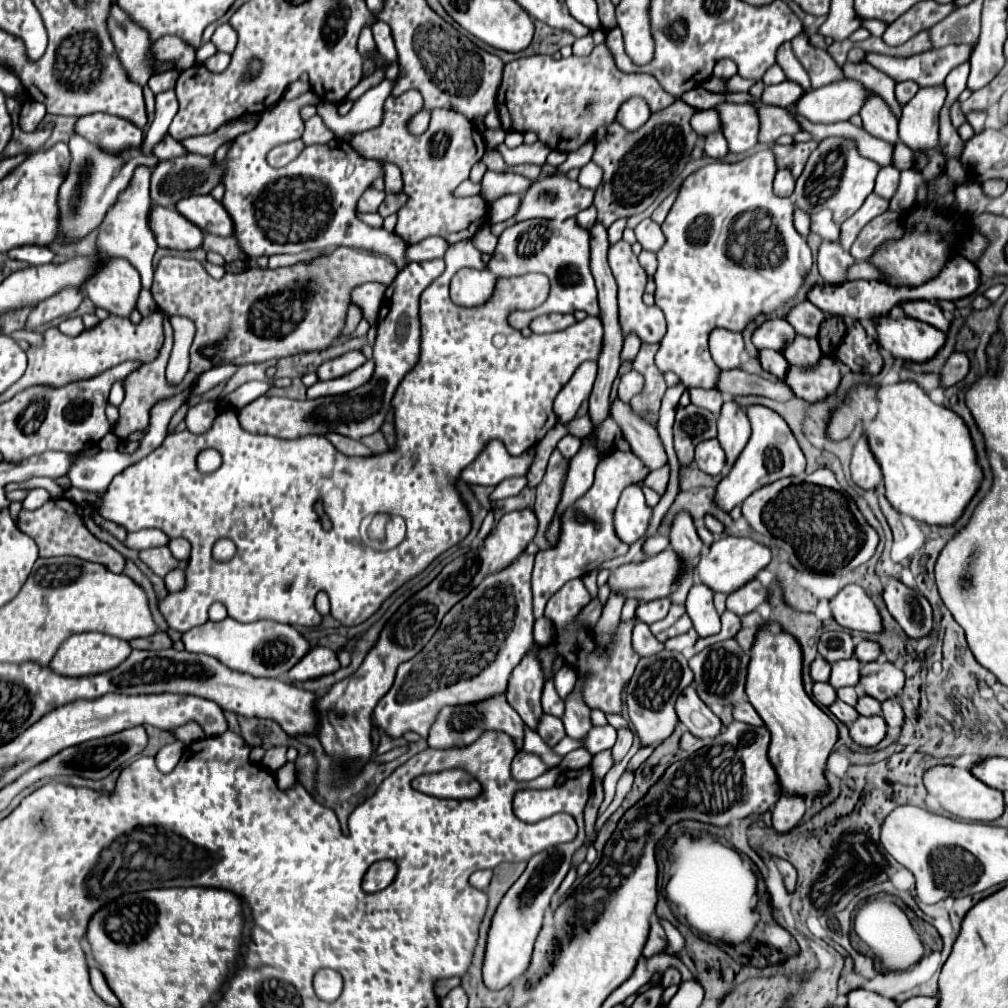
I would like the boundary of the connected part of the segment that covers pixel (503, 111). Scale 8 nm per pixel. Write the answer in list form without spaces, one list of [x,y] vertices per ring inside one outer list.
[[[598,44],[590,56],[570,56],[554,60],[552,56],[526,56],[504,66],[504,78],[496,96],[496,110],[506,132],[536,132],[540,142],[552,150],[570,154],[584,146],[600,126],[610,126],[622,102],[640,96],[652,112],[668,108],[674,98],[662,90],[660,82],[642,72],[620,72],[610,50]]]

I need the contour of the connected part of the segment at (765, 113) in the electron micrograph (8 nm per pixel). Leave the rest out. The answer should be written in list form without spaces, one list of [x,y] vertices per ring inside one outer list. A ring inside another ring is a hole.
[[[762,106],[758,108],[760,114],[760,144],[772,146],[782,134],[798,134],[800,124],[798,120],[780,106]]]

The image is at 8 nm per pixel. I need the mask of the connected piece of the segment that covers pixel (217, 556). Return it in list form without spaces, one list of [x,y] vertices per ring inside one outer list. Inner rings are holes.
[[[223,538],[214,544],[212,555],[215,560],[222,562],[228,561],[234,554],[236,554],[236,546],[234,546],[232,540]]]

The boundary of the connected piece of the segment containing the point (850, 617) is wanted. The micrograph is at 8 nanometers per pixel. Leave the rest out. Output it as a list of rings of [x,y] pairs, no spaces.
[[[848,584],[836,594],[830,600],[830,610],[834,620],[844,628],[862,632],[882,630],[882,620],[874,602],[868,598],[864,588],[856,584]]]

